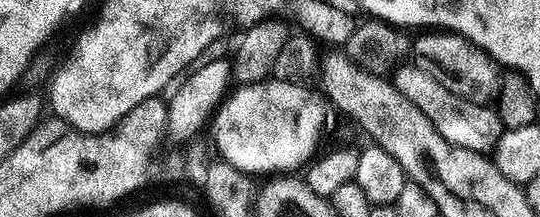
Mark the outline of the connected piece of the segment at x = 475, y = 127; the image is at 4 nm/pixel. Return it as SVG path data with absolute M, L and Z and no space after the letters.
M420 65L400 67L392 75L394 88L400 93L404 93L404 97L408 97L408 101L412 101L412 105L416 105L416 109L420 109L420 113L424 113L424 117L428 117L428 121L432 121L432 125L436 125L440 137L444 137L452 145L460 145L464 149L483 153L493 152L498 139L504 132L502 118L493 106L473 103L456 97L456 93L444 89L444 85L440 85L436 81L436 77L432 77Z

